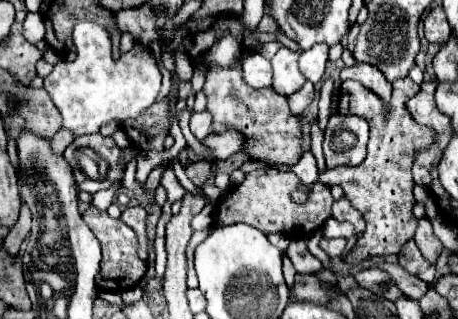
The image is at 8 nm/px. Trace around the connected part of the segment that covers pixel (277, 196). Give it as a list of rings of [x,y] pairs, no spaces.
[[[278,169],[252,171],[252,173],[246,175],[246,179],[240,183],[240,187],[232,187],[228,197],[220,205],[216,205],[214,223],[204,231],[194,231],[192,233],[192,239],[190,239],[188,249],[186,249],[188,287],[190,289],[198,287],[198,279],[196,279],[196,271],[194,271],[194,249],[204,241],[204,237],[208,237],[210,229],[216,229],[216,227],[222,227],[222,225],[246,223],[246,225],[252,225],[252,227],[260,229],[262,233],[284,233],[288,237],[302,237],[304,233],[318,231],[324,225],[324,221],[328,221],[332,217],[330,209],[332,209],[334,199],[332,199],[330,187],[316,181],[308,191],[306,203],[294,203],[292,201],[292,191],[296,191],[298,187],[300,187],[300,181],[298,181],[296,173],[292,173],[292,171],[284,173],[284,171],[278,171]]]

